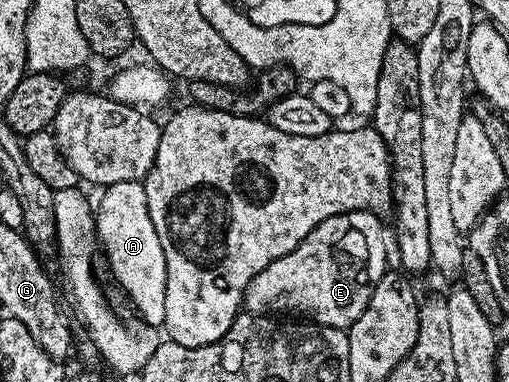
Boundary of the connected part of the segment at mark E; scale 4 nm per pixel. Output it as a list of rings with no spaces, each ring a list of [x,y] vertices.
[[[345,212],[339,216],[328,218],[308,234],[284,258],[276,258],[246,287],[244,301],[245,311],[255,314],[290,314],[299,312],[299,317],[309,318],[313,323],[323,324],[329,328],[349,329],[351,324],[364,314],[368,302],[372,298],[372,290],[376,282],[388,271],[385,258],[385,240],[387,233],[382,232],[382,224],[377,215],[372,212]]]

